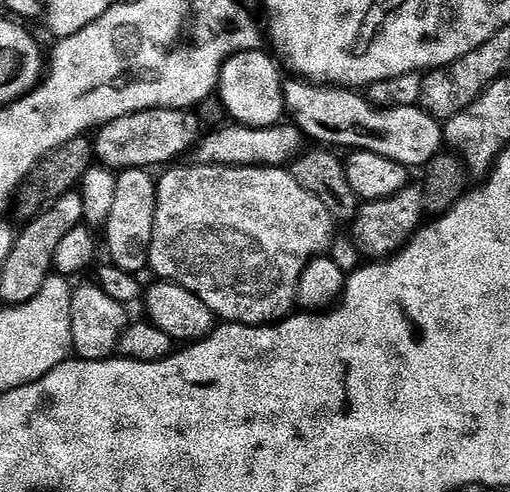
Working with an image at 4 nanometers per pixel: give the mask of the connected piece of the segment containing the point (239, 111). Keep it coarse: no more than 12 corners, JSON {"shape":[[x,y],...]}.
{"shape":[[265,50],[236,52],[217,96],[248,128],[286,115],[283,75]]}

